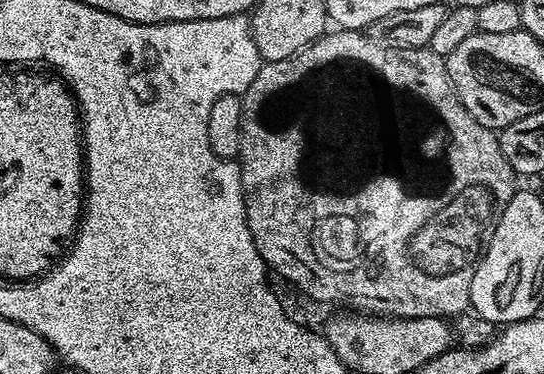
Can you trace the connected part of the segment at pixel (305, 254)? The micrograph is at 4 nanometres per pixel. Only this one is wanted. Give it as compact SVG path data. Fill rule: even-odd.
M340 28L330 29L287 60L265 62L262 65L241 98L239 169L243 217L255 240L259 256L274 275L282 274L287 281L294 282L301 287L303 293L310 294L317 302L342 302L345 305L342 307L352 308L357 312L391 318L449 320L470 309L471 276L475 272L477 261L485 253L485 246L495 232L495 224L499 224L499 216L503 216L503 208L507 208L507 200L511 200L511 196L519 188L518 175L513 173L511 164L507 164L507 156L503 156L500 137L479 124L479 120L475 120L471 112L467 112L449 79L444 58L424 46L391 48L371 40L368 33ZM471 190L481 190L489 200L489 208L485 216L475 224L477 234L473 246L463 246L457 240L465 240L467 226L473 226L473 194L467 194Z

